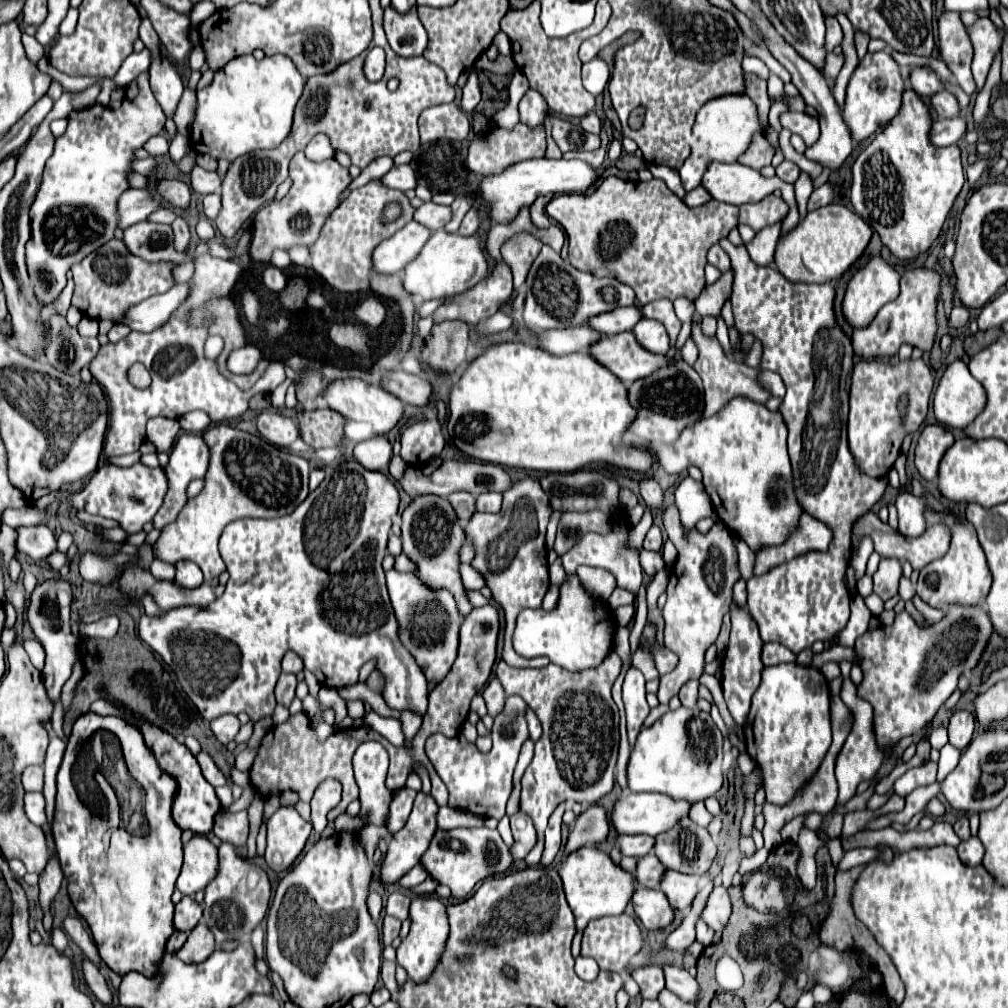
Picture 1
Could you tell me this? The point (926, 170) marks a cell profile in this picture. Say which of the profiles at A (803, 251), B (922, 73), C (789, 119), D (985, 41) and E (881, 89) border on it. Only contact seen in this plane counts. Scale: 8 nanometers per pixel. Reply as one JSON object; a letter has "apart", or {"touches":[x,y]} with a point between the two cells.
{"A":{"touches":[861,217]},"B":{"touches":[914,91]},"C":"apart","D":"apart","E":{"touches":[897,113]}}

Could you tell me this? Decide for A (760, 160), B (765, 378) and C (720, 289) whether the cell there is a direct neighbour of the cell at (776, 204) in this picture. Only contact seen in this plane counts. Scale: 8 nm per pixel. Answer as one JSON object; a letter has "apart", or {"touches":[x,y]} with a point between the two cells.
{"A":"apart","B":"apart","C":"apart"}

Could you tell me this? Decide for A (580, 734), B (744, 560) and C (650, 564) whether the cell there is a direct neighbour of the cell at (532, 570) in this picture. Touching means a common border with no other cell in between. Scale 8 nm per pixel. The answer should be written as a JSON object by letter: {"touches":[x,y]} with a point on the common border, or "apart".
{"A":{"touches":[524,667]},"B":"apart","C":"apart"}

